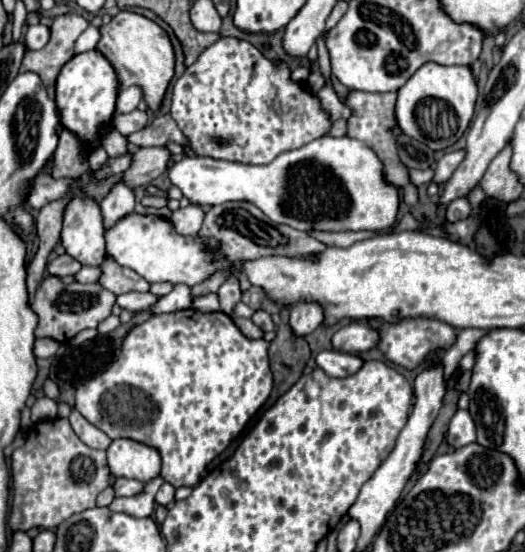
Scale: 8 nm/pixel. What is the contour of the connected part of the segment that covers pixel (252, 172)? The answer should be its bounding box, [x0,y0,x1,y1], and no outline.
[169,136,399,232]

